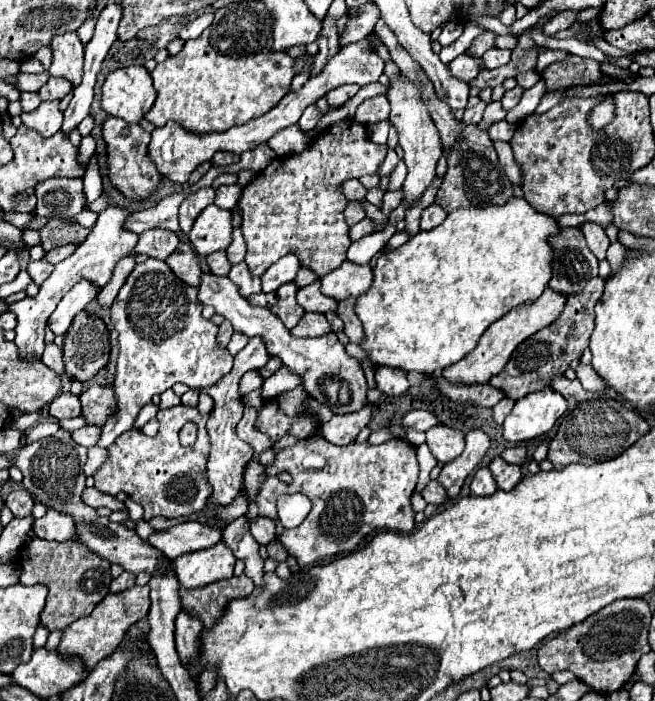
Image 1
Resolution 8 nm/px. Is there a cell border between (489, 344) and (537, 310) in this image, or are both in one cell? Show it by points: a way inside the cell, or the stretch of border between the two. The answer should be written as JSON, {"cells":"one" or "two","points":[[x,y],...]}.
{"cells":"one","points":[[523,325]]}

